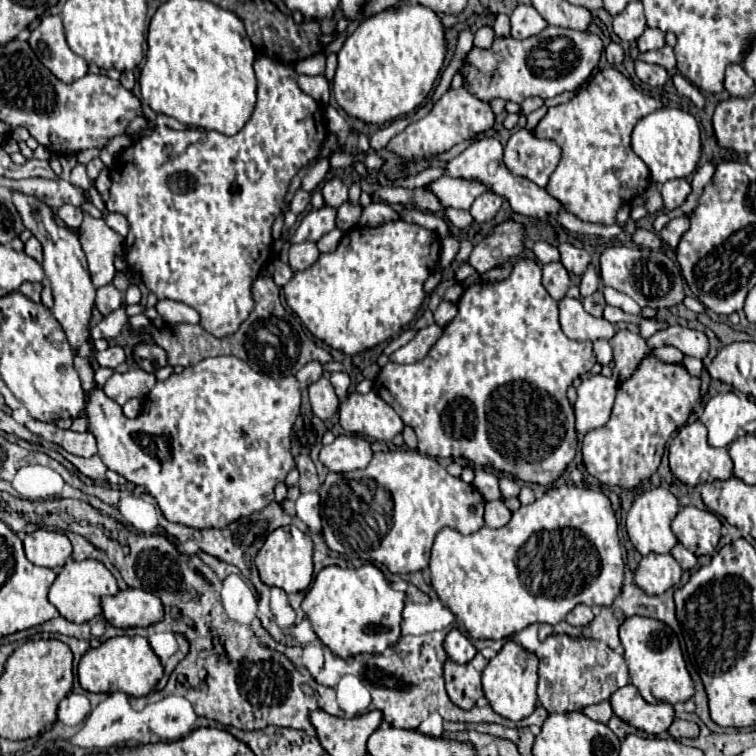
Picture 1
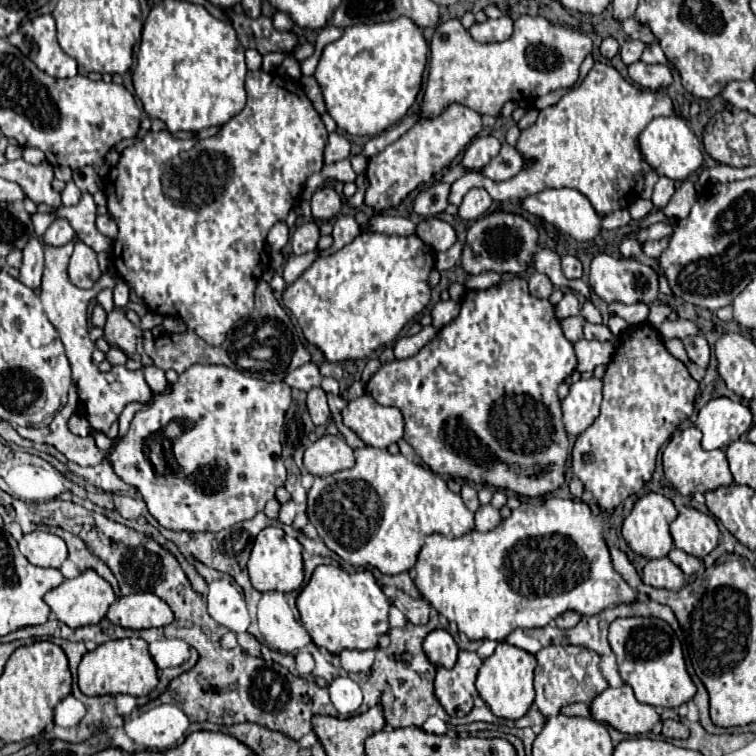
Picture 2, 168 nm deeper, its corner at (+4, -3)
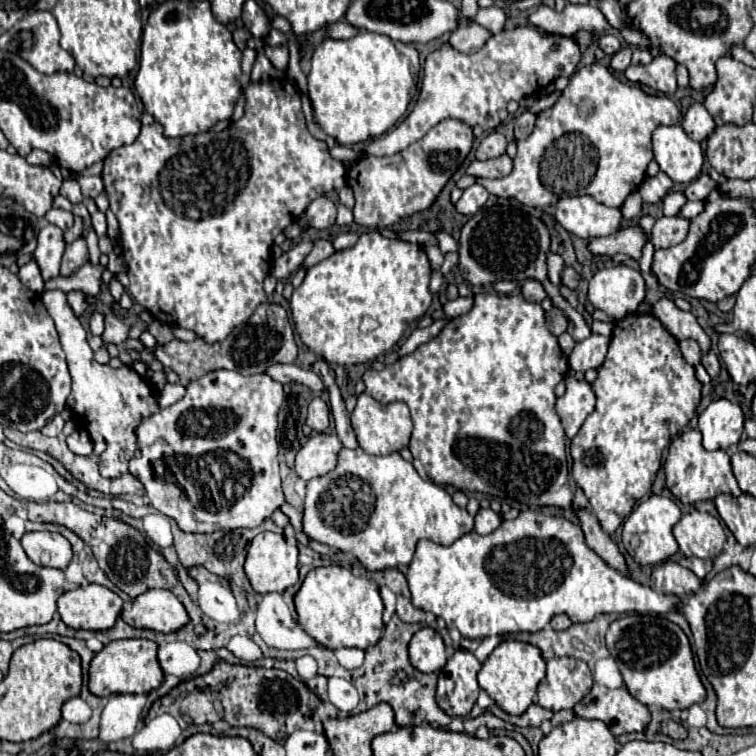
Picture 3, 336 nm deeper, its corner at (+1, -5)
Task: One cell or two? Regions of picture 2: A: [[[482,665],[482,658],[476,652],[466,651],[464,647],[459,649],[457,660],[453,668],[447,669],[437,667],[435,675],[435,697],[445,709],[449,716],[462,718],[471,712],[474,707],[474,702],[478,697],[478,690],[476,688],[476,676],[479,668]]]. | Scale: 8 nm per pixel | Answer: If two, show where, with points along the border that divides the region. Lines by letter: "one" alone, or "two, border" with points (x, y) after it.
A: one

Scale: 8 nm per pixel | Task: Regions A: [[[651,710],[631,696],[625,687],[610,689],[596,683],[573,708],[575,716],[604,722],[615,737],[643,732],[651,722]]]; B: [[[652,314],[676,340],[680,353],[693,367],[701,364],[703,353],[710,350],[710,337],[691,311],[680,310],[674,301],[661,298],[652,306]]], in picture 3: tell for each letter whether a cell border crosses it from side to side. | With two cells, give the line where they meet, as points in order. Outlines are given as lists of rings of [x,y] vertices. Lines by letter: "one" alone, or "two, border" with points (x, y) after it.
A: one
B: two, border (678, 341), (692, 338), (702, 353)

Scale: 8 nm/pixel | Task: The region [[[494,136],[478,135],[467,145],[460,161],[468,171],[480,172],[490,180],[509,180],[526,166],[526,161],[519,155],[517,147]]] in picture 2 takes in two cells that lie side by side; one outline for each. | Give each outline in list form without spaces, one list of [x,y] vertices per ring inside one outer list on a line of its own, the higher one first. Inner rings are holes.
[[[495,134],[478,135],[470,144],[467,145],[464,153],[460,156],[465,169],[468,171],[480,172],[493,157],[498,156],[502,140],[493,138]]]
[[[503,141],[498,156],[493,157],[480,173],[490,180],[505,181],[516,176],[525,166],[526,161],[519,155],[517,147]]]

